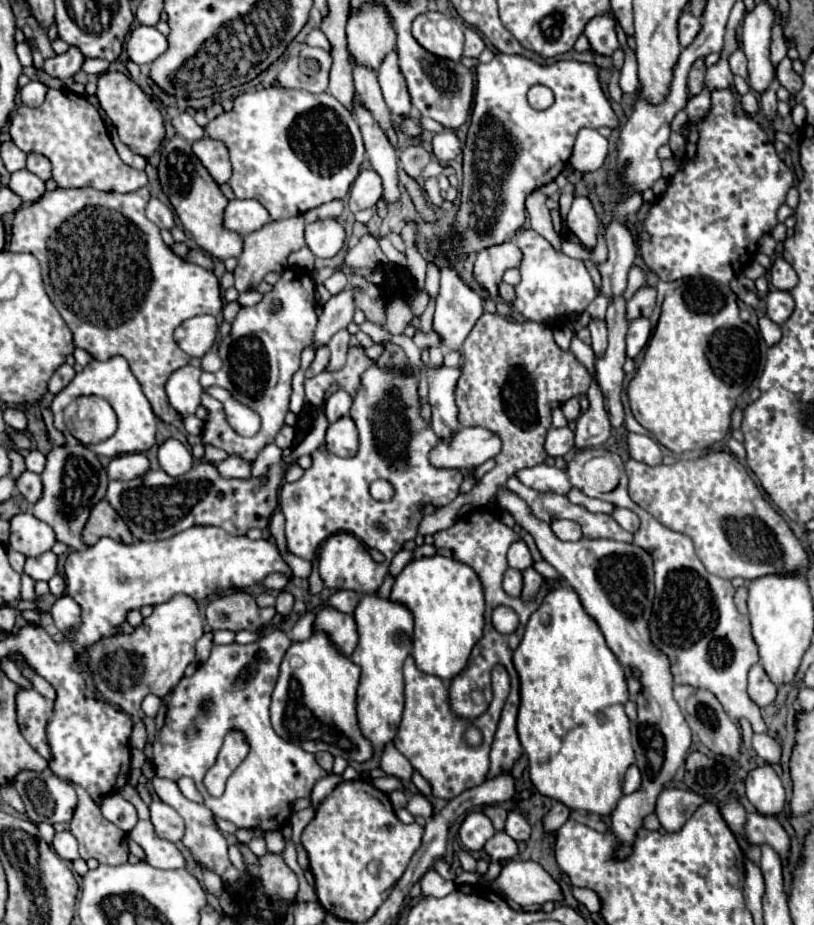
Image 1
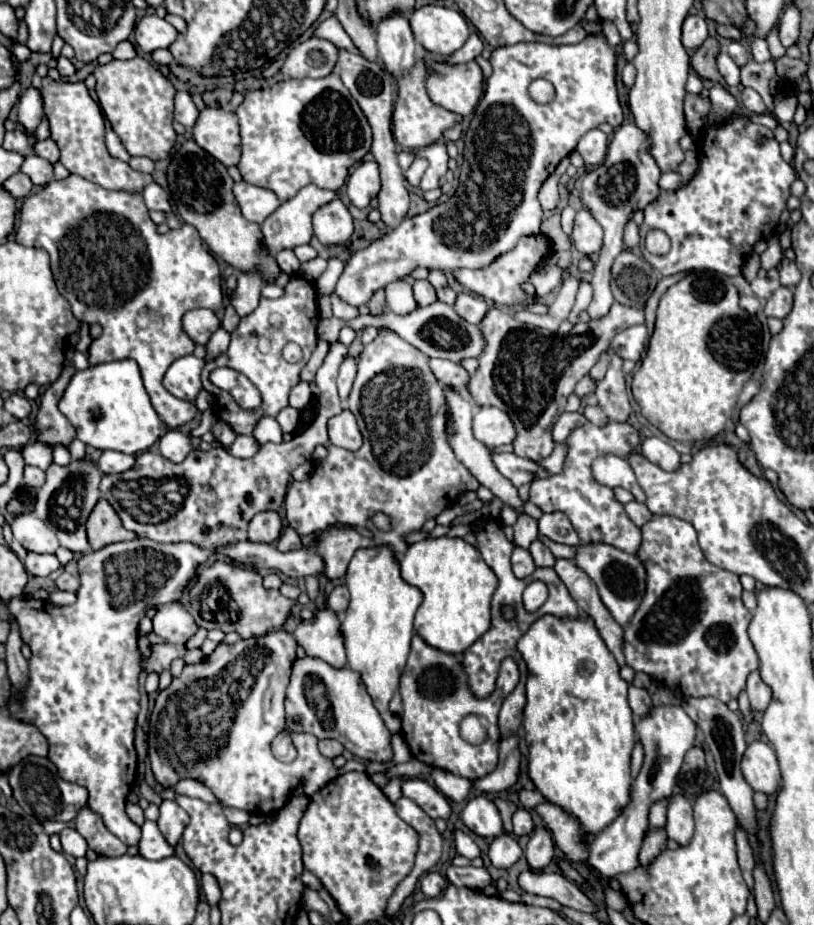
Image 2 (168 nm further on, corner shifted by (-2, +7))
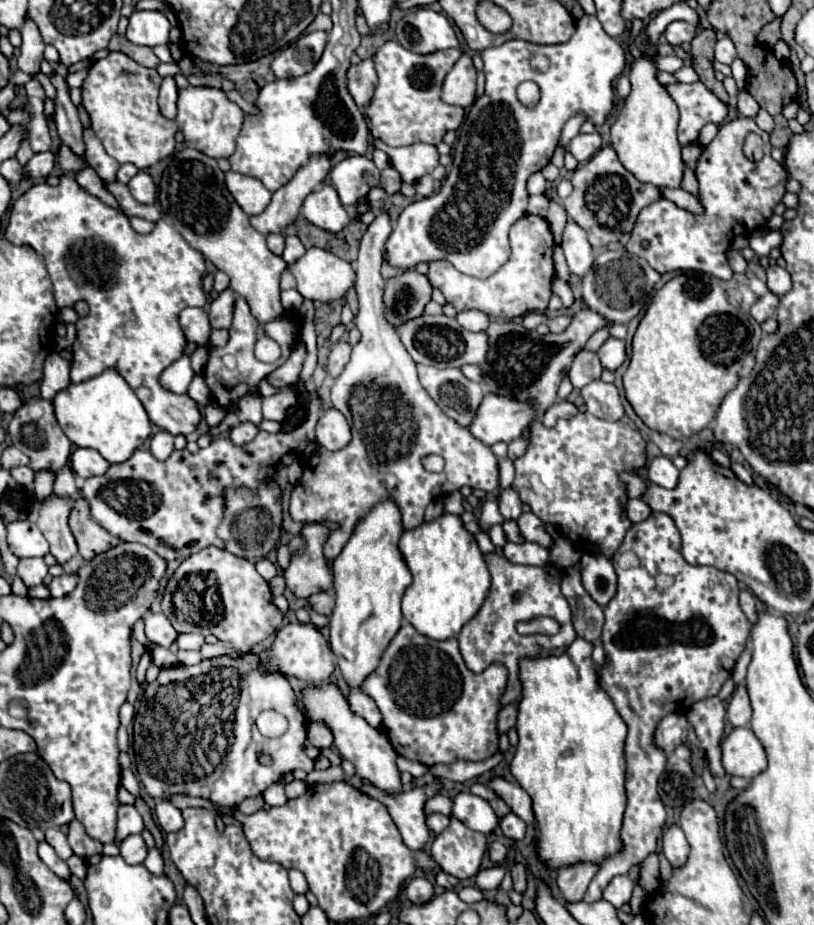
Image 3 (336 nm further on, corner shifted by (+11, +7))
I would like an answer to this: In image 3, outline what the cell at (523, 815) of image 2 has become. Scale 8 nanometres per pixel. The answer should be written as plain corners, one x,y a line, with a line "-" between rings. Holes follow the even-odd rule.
512,812
500,820
500,828
502,828
504,836
510,840
522,840
524,832
526,832
526,824

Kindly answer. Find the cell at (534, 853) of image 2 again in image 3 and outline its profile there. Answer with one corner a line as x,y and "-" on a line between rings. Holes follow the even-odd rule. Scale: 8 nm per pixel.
514,864
512,870
510,870
510,876
512,876
512,882
514,882
514,890
516,892
524,892
526,890
526,880
528,880
528,874
526,874
526,866
524,864

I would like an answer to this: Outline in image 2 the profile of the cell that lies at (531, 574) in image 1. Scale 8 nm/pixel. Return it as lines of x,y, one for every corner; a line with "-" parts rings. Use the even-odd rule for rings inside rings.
535,540
531,542
531,548
529,548
533,560
537,566
555,566
555,556
551,554
551,550
541,542
541,540

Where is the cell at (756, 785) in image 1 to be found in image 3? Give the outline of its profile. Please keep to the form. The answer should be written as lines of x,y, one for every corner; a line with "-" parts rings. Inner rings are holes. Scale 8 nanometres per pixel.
734,728
722,742
722,766
728,776
752,780
766,770
766,752
750,728

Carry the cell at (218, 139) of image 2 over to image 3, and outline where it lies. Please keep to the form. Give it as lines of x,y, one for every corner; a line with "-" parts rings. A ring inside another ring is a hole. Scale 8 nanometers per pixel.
188,86
186,90
178,92
178,116
180,130
184,134
184,144
190,148
200,150
210,158
228,158
234,152
234,140
240,132
244,120
244,112
226,98
222,90
216,88
194,88

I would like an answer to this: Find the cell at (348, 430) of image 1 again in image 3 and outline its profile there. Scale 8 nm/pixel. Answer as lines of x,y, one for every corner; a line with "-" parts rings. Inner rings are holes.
330,408
324,412
324,416
318,420
316,426
316,440
326,450
340,450
350,442
350,426
342,412
336,408

